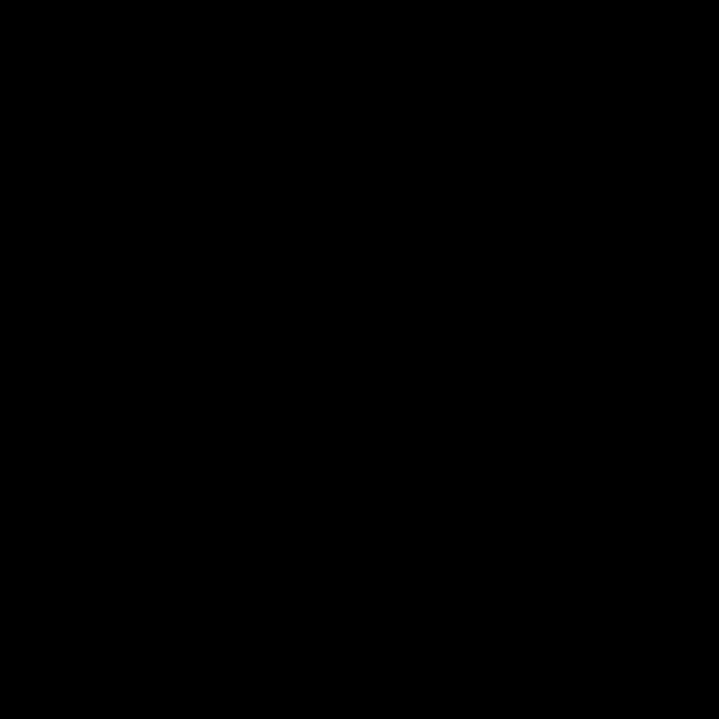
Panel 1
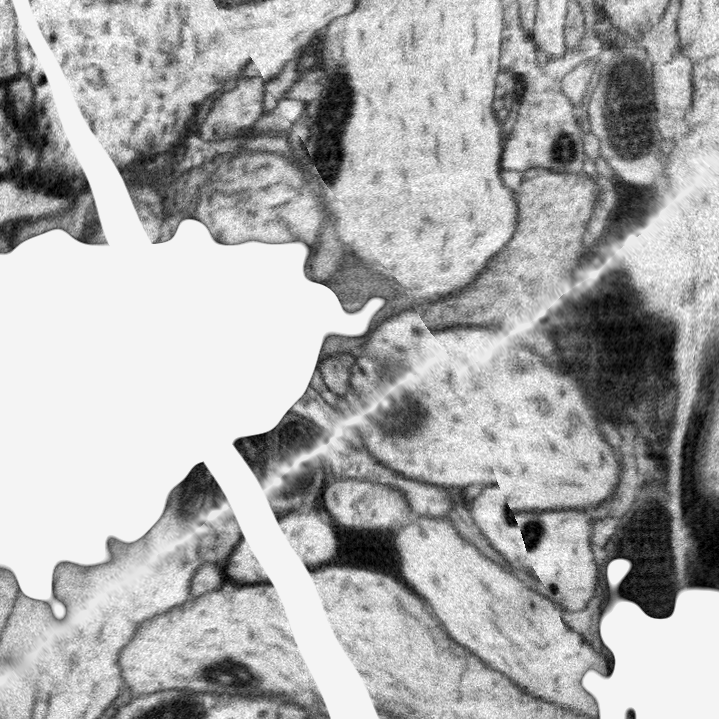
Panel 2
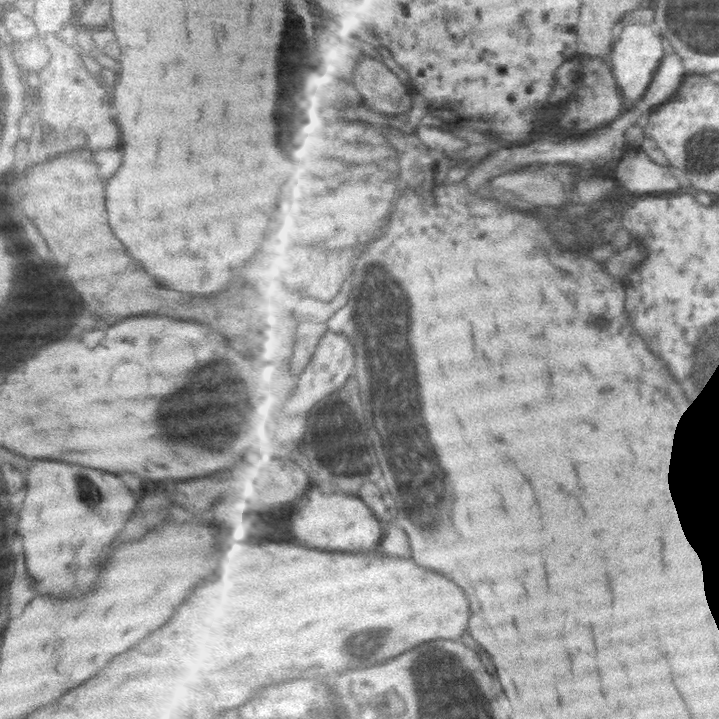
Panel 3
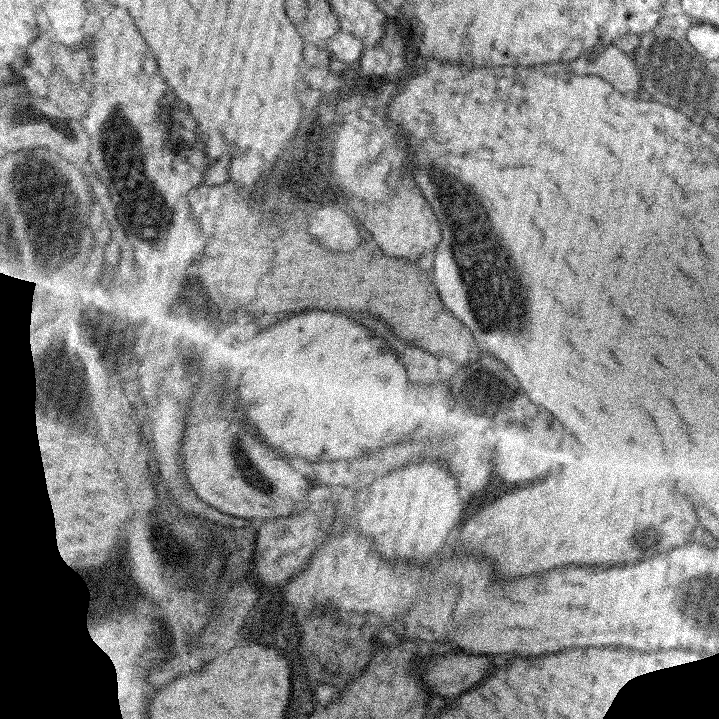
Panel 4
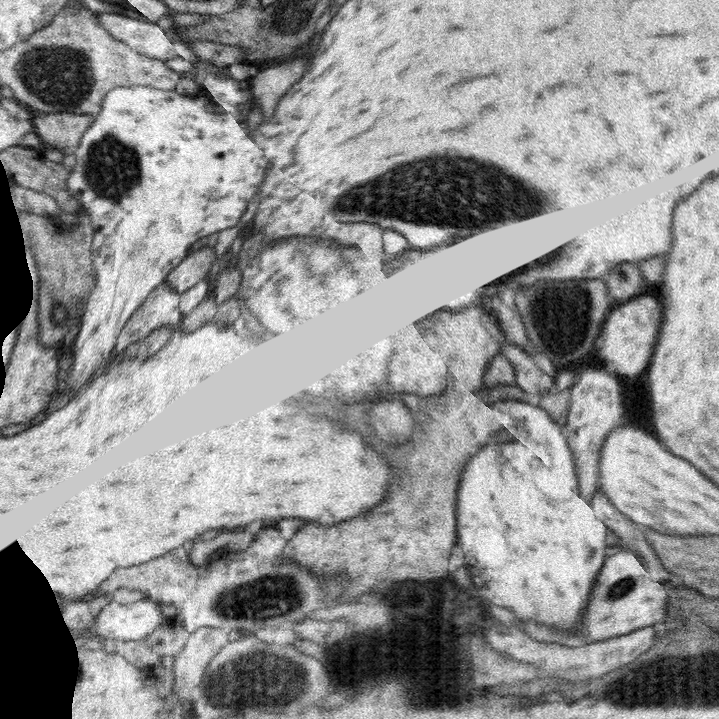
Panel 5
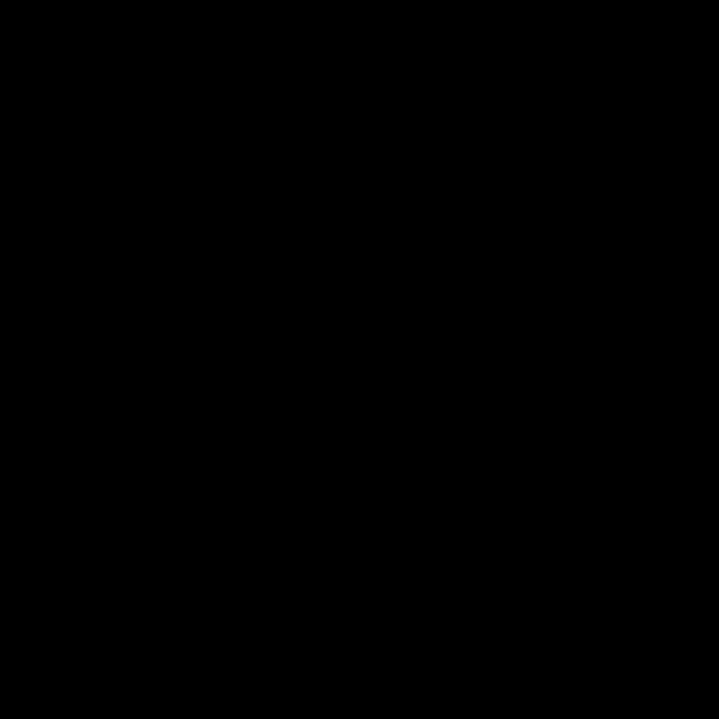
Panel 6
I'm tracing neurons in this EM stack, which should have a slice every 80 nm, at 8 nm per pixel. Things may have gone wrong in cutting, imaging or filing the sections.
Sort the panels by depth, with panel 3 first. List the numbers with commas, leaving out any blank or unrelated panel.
3, 2, 5, 4

